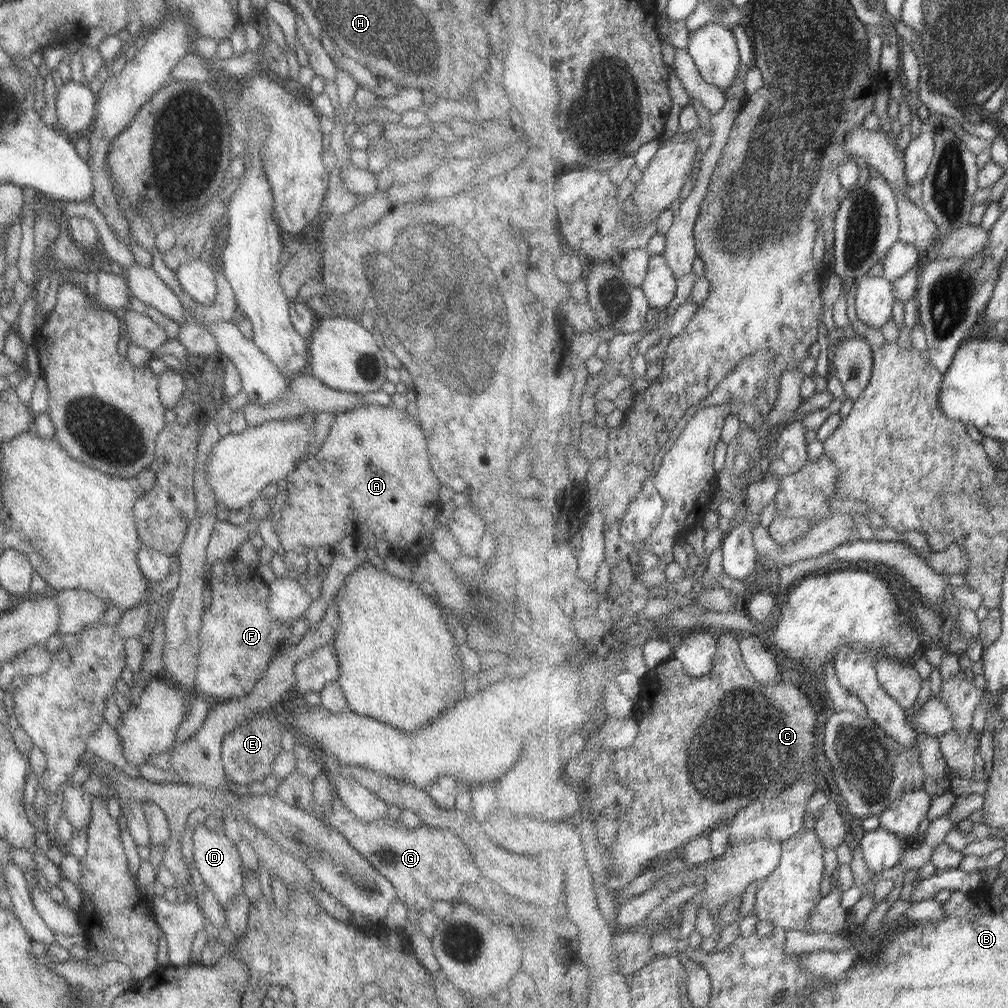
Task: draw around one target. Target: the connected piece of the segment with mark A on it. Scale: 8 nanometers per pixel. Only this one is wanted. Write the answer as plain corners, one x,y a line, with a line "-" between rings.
369,404
335,413
329,432
315,455
303,460
291,475
287,475
286,501
274,528
285,555
293,553
301,556
305,550
317,549
318,546
333,548
340,538
349,535
359,541
363,532
391,544
390,555
404,563
411,558
408,546
421,544
422,541
429,546
433,529
438,527
437,493
440,486
429,470
426,441
416,419
395,407

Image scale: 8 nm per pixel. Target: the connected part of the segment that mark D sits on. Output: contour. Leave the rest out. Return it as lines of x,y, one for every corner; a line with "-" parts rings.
202,822
198,823
195,830
191,832
191,840
193,841
192,864
200,875
202,884
207,886
224,910
224,906
229,904
234,896
242,892
243,866
237,853
237,846
219,830
207,830

